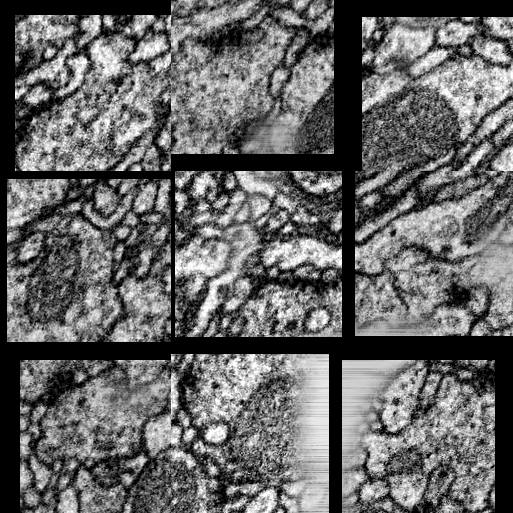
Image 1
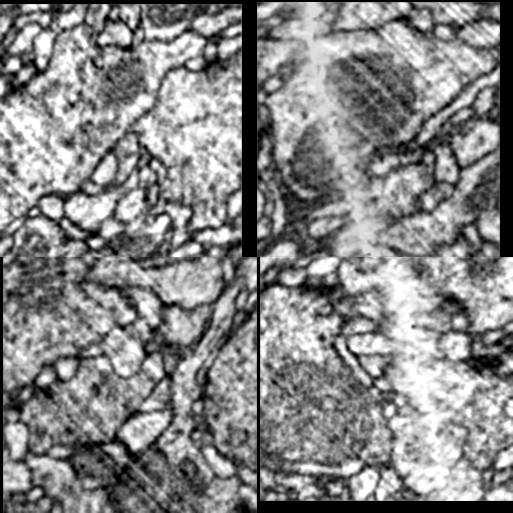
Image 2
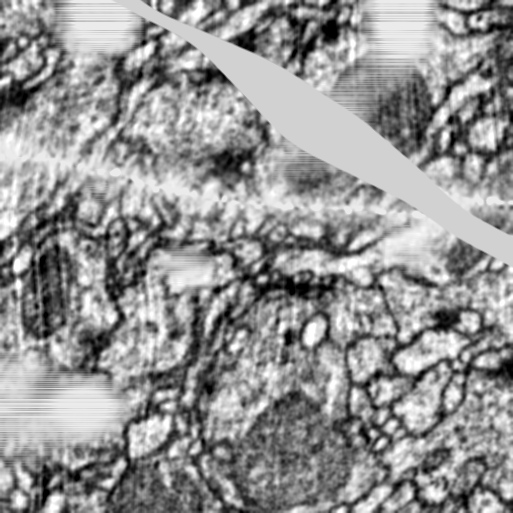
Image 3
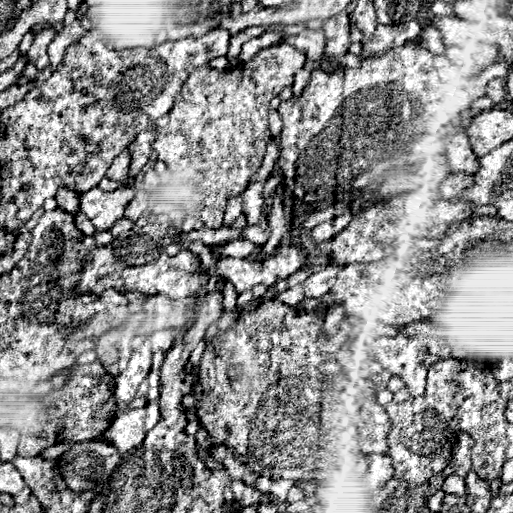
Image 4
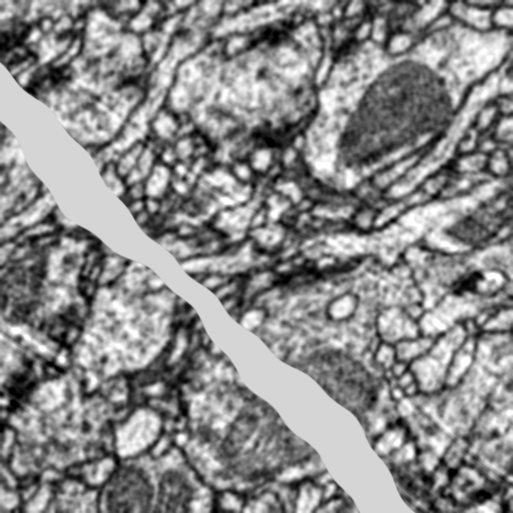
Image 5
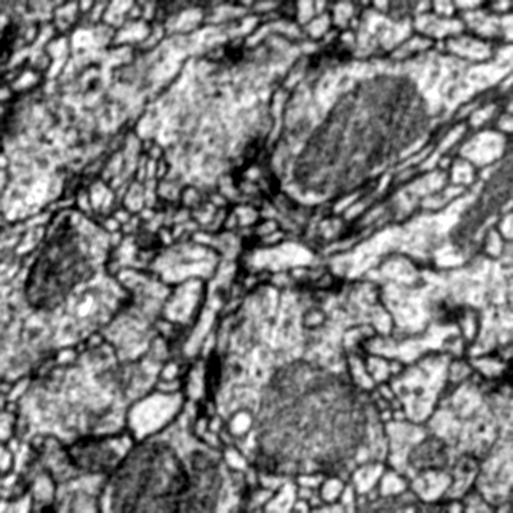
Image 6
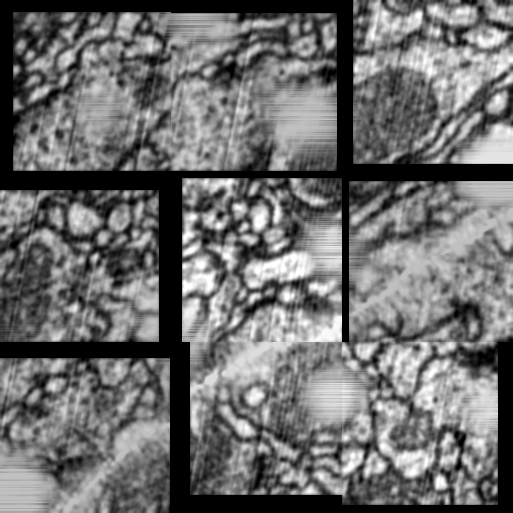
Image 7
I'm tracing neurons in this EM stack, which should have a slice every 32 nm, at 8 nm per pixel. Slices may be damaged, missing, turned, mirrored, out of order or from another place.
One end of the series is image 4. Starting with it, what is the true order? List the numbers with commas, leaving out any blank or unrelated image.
4, 2, 7, 6, 1, 3, 5

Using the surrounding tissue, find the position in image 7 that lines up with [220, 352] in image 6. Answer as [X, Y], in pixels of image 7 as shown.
[223, 347]

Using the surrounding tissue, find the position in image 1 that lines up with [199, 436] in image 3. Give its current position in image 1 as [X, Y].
[191, 424]

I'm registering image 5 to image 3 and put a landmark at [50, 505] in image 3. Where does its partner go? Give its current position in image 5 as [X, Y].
[36, 504]

